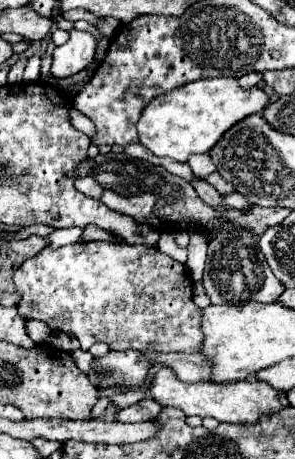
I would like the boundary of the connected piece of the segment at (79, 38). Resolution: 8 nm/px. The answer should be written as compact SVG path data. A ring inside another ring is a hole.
M73 29L69 35L71 35L69 41L61 47L55 47L53 51L51 73L53 77L59 77L59 79L85 69L93 61L93 55L97 49L97 39L93 33Z

